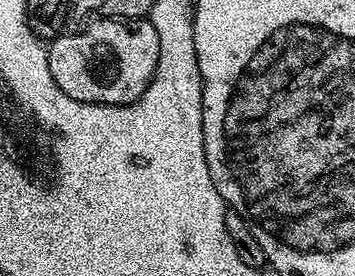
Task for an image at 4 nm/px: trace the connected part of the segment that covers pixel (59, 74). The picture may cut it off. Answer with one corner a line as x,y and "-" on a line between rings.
101,18
87,23
85,30
77,34
61,32
51,39
48,46
48,63
50,76
54,76
54,84
66,92
66,96
74,96
74,100
83,102
100,102
103,106
129,106
134,100
146,92
156,74
156,65
160,55
158,32
154,32
154,24
143,18

